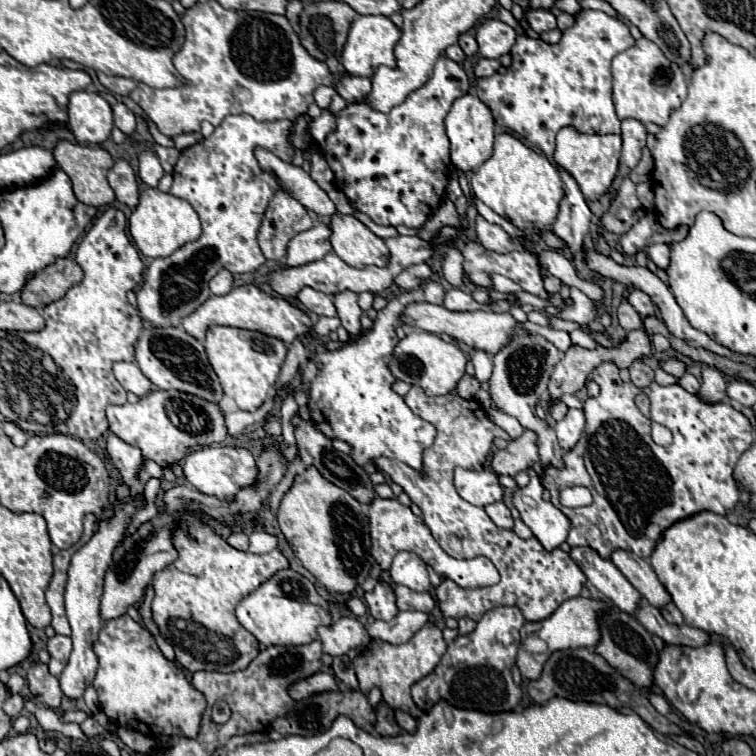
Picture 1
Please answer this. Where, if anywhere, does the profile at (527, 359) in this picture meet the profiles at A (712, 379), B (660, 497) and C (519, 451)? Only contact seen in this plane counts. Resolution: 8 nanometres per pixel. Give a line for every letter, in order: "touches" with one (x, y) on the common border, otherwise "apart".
A: apart
B: touches (558, 467)
C: touches (537, 441)

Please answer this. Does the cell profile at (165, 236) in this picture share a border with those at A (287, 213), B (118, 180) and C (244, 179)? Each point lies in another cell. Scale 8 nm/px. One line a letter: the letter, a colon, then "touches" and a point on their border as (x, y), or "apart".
A: apart
B: touches (138, 200)
C: touches (189, 241)

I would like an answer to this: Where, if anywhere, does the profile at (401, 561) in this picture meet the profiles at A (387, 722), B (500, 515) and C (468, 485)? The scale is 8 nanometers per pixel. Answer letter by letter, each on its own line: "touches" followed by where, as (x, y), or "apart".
A: apart
B: apart
C: apart

